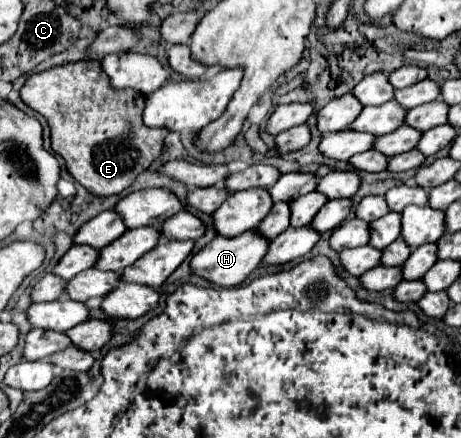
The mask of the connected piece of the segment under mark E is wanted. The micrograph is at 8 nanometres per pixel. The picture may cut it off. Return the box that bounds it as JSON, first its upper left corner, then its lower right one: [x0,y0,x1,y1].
[20,60,168,198]

